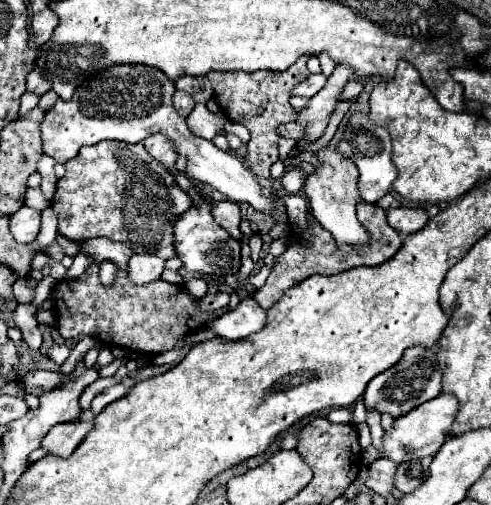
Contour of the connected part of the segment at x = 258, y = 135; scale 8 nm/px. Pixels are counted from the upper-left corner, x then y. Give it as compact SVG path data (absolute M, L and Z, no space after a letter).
M301 55L289 69L285 71L253 71L253 73L245 73L245 71L227 71L227 73L207 73L211 85L213 85L213 95L217 105L221 107L221 113L235 123L241 123L249 129L251 139L247 143L247 165L249 169L257 175L267 179L269 177L269 169L271 165L279 159L279 131L277 127L283 123L291 123L297 121L299 113L291 107L289 99L291 99L291 91L295 89L295 85L303 83L309 75L305 63L307 63L309 55Z

